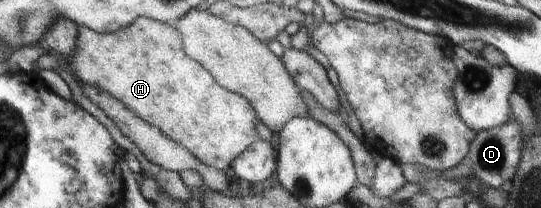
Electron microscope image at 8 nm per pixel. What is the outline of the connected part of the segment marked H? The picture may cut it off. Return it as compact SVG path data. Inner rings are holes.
M136 16L132 24L118 32L94 33L84 24L77 25L78 38L74 54L68 58L67 65L78 83L88 88L98 88L105 95L112 96L120 104L124 104L136 118L144 120L146 124L154 127L158 132L163 132L168 140L186 148L188 154L202 164L214 170L226 170L233 165L233 161L259 140L256 126L260 122L252 106L240 94L225 90L212 80L208 70L204 70L198 62L188 58L182 48L180 34L168 24L144 17Z

